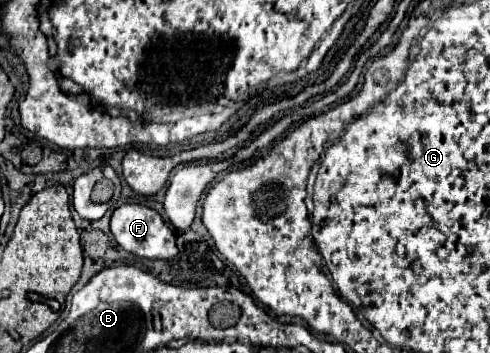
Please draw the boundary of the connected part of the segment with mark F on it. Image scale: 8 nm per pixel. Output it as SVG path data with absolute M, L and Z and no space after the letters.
M120 205L110 221L110 229L112 235L116 239L116 243L138 255L138 257L146 257L146 259L172 259L178 253L176 247L176 237L174 233L168 229L168 225L164 223L164 219L150 207L146 205Z

